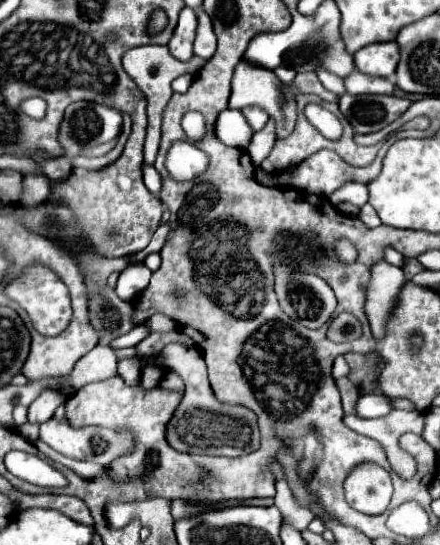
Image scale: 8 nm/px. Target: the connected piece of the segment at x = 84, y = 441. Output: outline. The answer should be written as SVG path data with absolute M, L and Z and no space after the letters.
M63 405L55 411L51 421L41 425L41 439L67 457L81 459L81 461L93 461L93 463L99 463L103 467L107 467L111 461L115 461L123 453L129 453L129 449L131 449L131 437L127 433L109 431L105 427L79 427L79 429L71 427L67 417L65 417Z

